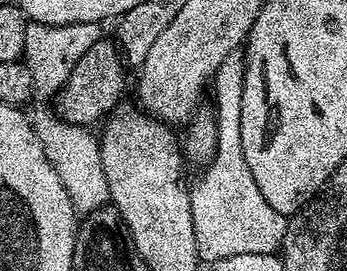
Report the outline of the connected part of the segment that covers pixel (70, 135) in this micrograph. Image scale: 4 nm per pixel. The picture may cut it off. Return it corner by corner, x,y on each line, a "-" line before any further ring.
54,114
51,115
34,120
35,136
45,149
49,165
57,169
57,177
61,177
61,185
65,185
69,201
73,201
76,212
79,213
94,213
98,207
108,206
109,185
105,181
105,169
101,169
101,153
96,132
93,133
91,131
94,130
77,123
66,123

